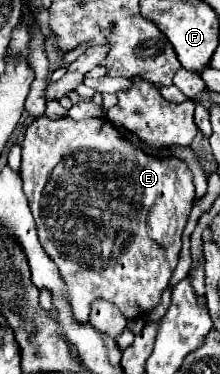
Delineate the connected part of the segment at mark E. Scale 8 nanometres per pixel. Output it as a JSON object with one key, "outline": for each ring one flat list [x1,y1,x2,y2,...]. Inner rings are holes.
{"outline":[[38,117,34,119,24,133,24,141,22,141,22,167,20,167,20,177,24,181,24,193,28,197,32,215,36,219,36,229,38,229,38,239,44,247,44,251,52,257,52,261,58,265,66,285,68,285,68,293,70,293,70,301,72,301,72,309,74,309,74,317,80,323,88,321,88,313,90,313,90,303,94,299,106,299,110,303,114,303,122,315,126,319,136,319,142,317,146,311,152,311,162,297,162,291,168,287,170,277,176,269,178,263,178,253,180,253,180,237,182,231,174,231,174,235,168,231,178,223,186,223,188,213,192,209,194,203,194,183,192,183,192,173,188,169,188,165,178,159,178,157,154,157,144,153,142,149,136,149,130,141,126,141,124,137,118,135,118,129,110,123,110,121,102,121,102,119,84,119,84,121,74,121,70,117,60,117,60,119,50,119,50,117],[150,233,154,235,154,239,170,239,170,243,156,243]]}

